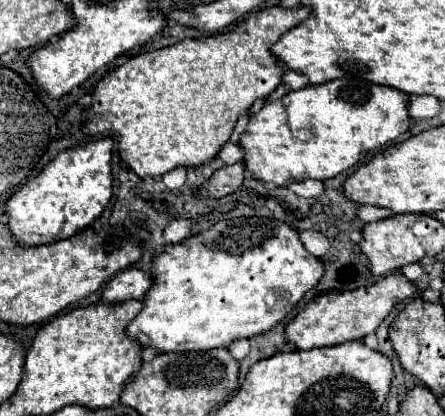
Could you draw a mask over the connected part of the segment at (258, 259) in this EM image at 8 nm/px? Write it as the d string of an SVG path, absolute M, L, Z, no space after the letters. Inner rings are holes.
M250 217L250 219L224 219L224 221L218 221L214 227L206 229L206 231L200 231L176 245L166 245L164 251L152 261L152 287L148 289L148 293L144 295L144 307L142 311L134 317L134 321L126 327L126 335L130 339L134 339L136 343L140 343L140 347L152 347L156 349L158 353L186 353L186 351L208 351L208 349L216 349L216 347L228 347L234 339L250 339L250 337L256 337L268 329L272 329L278 321L282 321L290 311L292 307L304 297L304 293L308 289L312 289L318 279L322 277L322 271L324 271L324 265L320 259L316 259L314 255L310 255L304 245L300 243L298 239L298 233L284 225L282 221L276 221L276 219L262 219L262 217Z

